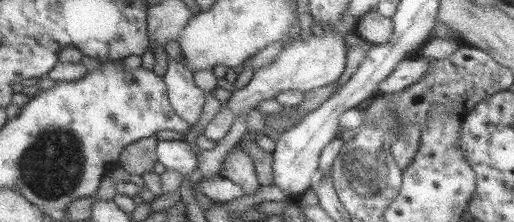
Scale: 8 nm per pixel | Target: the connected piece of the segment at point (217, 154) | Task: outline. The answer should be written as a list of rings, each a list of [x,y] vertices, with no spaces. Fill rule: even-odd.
[[[241,116],[235,117],[235,121],[231,125],[231,131],[221,141],[216,142],[215,149],[201,150],[200,155],[197,156],[197,167],[202,178],[209,179],[221,172],[220,167],[231,149],[237,146],[249,131],[245,119]]]

